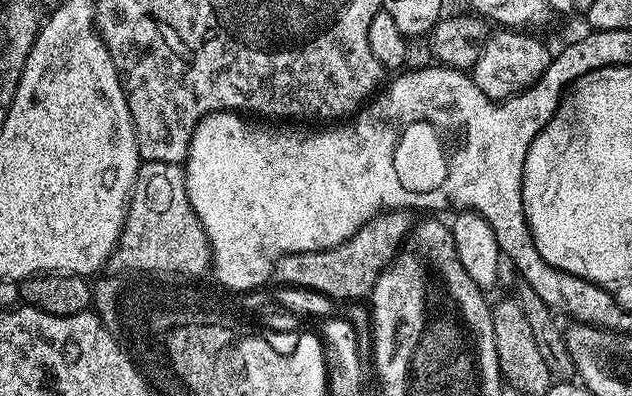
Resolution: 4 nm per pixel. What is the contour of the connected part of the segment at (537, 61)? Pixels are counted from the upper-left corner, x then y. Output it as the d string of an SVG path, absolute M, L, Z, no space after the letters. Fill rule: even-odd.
M495 30L484 39L473 69L473 79L481 94L496 102L507 100L533 87L541 74L545 74L551 64L552 49L547 49L537 37L527 35L535 34L523 30Z

